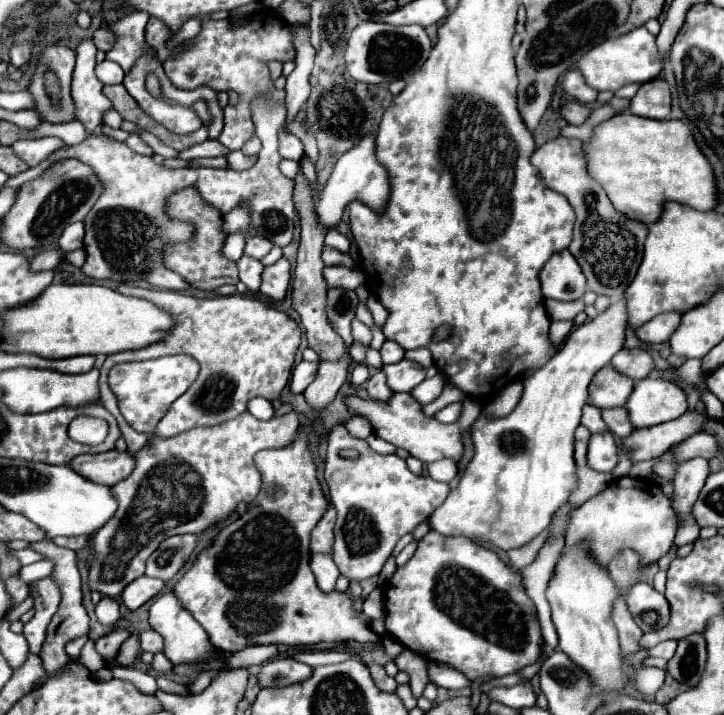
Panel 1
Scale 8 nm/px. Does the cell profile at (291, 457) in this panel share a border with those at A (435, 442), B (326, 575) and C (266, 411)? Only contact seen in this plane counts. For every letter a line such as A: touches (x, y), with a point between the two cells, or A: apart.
A: apart
B: touches (316, 580)
C: apart

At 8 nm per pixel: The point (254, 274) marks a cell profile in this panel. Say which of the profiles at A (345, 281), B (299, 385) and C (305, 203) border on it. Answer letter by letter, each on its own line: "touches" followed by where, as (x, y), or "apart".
A: apart
B: apart
C: apart

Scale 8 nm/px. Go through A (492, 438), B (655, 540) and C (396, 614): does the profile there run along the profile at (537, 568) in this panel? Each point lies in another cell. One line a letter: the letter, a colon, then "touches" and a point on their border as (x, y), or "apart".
A: touches (556, 512)
B: touches (565, 529)
C: touches (534, 607)

